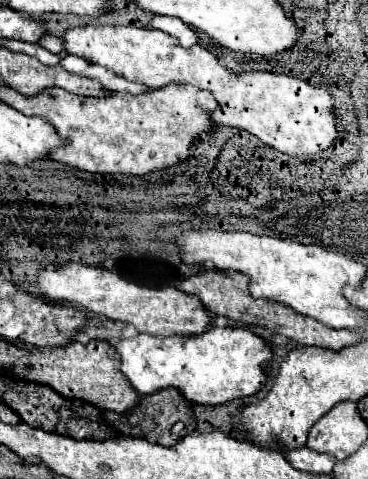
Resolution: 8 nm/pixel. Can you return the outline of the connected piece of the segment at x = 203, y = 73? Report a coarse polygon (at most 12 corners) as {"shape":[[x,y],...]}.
{"shape":[[156,29],[66,31],[70,55],[214,93],[216,125],[288,155],[338,139],[328,85],[232,73]]}

